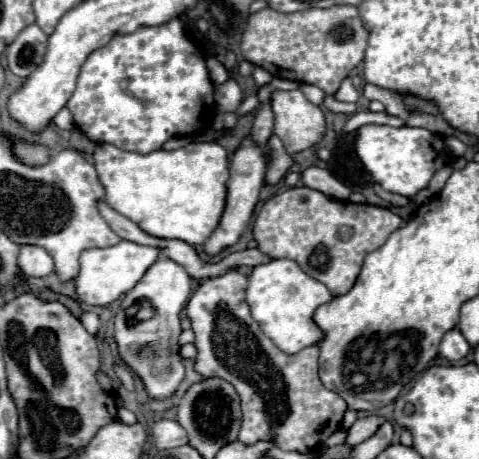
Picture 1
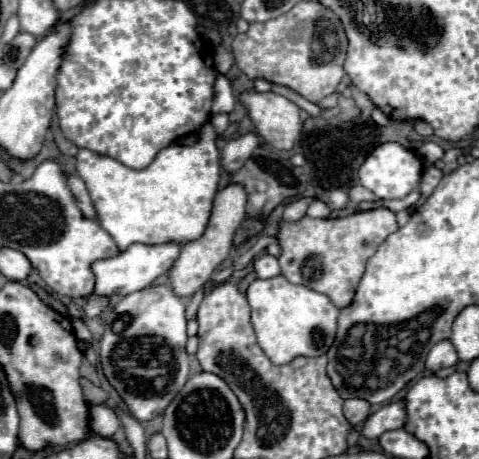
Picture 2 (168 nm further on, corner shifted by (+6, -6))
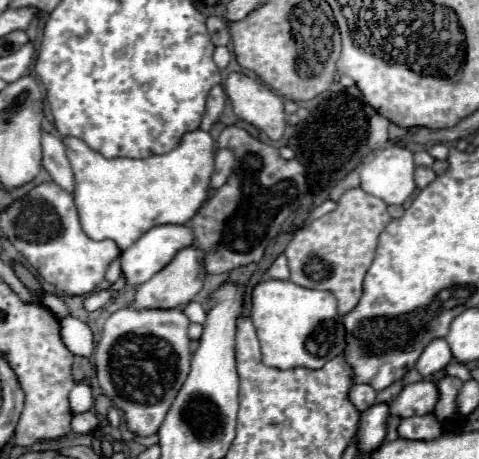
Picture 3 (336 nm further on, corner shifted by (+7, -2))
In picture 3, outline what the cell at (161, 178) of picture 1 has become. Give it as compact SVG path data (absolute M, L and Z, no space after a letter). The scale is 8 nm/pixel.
M204 130L188 132L172 152L152 158L104 158L80 138L64 136L62 142L74 172L72 198L80 226L92 240L110 238L120 250L126 250L154 226L190 222L208 198L214 140Z

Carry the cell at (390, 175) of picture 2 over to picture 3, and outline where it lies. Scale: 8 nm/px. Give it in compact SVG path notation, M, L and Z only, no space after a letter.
M390 146L364 162L358 172L362 190L386 204L404 204L416 190L414 158L408 148Z

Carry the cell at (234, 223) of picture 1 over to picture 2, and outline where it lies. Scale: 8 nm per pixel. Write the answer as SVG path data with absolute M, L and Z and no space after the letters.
M229 184L217 192L215 202L213 202L213 216L209 218L209 224L207 224L203 236L185 244L181 250L181 256L177 258L177 262L171 268L171 288L175 290L177 296L189 298L197 290L201 290L203 284L211 278L213 270L229 256L233 238L235 238L241 222L245 220L245 204L247 204L247 194L245 194L245 186L241 186L241 184Z

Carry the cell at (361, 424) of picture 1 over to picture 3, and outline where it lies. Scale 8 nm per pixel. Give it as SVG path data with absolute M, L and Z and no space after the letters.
M422 380L416 384L408 384L398 398L390 404L390 412L400 416L400 418L408 418L408 416L422 416L434 410L438 402L438 386L436 382L430 380Z

